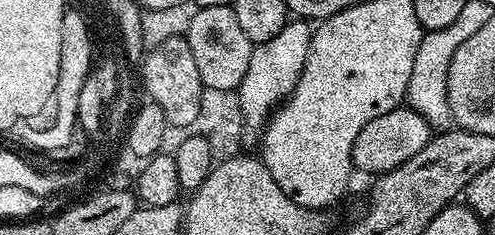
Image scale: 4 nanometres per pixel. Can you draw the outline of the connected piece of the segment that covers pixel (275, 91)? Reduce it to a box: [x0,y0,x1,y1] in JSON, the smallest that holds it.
[238,20,313,131]

